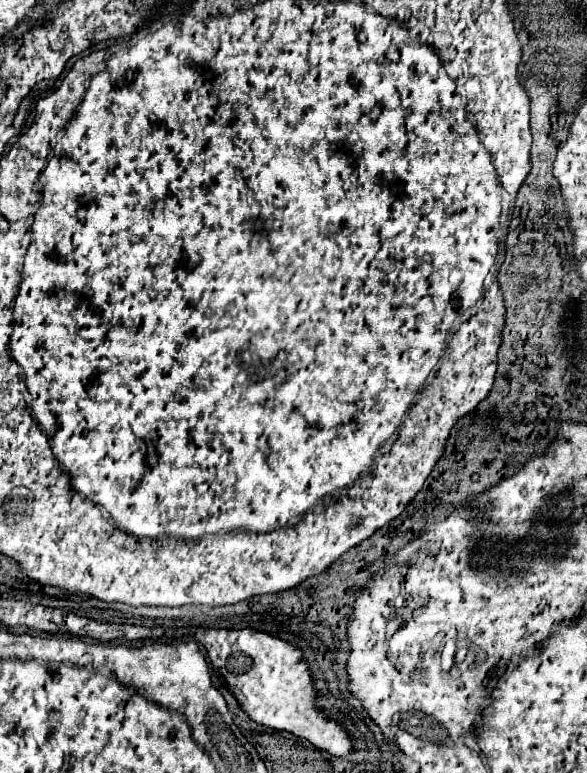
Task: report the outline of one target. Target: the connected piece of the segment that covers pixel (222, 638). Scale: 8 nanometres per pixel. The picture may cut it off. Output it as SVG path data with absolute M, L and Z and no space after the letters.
M197 629L195 637L205 645L209 661L225 679L227 689L237 699L239 707L255 723L303 737L335 757L353 751L343 725L327 719L317 709L309 667L297 647L255 629Z

